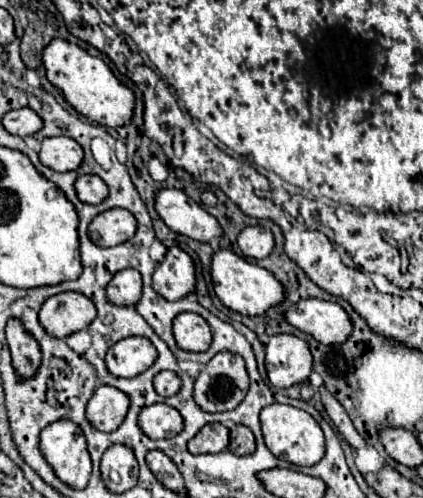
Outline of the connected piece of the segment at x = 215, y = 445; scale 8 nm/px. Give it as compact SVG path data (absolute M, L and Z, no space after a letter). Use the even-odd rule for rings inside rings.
M206 424L190 442L188 452L192 454L216 454L230 444L230 430L222 424Z

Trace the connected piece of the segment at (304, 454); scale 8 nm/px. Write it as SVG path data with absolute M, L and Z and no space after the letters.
M270 404L260 412L260 424L262 424L262 434L268 450L282 460L288 460L290 464L296 466L314 466L322 460L324 456L324 434L316 420L308 416L308 412L298 410L294 406L284 406L284 404Z

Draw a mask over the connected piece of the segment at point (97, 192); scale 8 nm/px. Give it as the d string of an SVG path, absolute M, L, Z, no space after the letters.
M92 174L78 176L74 182L74 188L76 188L78 200L84 204L100 204L104 200L104 196L108 196L108 188L102 182L102 178L92 176Z

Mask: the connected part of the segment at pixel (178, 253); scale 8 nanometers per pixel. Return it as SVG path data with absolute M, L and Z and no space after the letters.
M178 246L168 248L166 258L156 266L152 274L152 288L166 300L174 302L194 292L196 276L192 258Z

